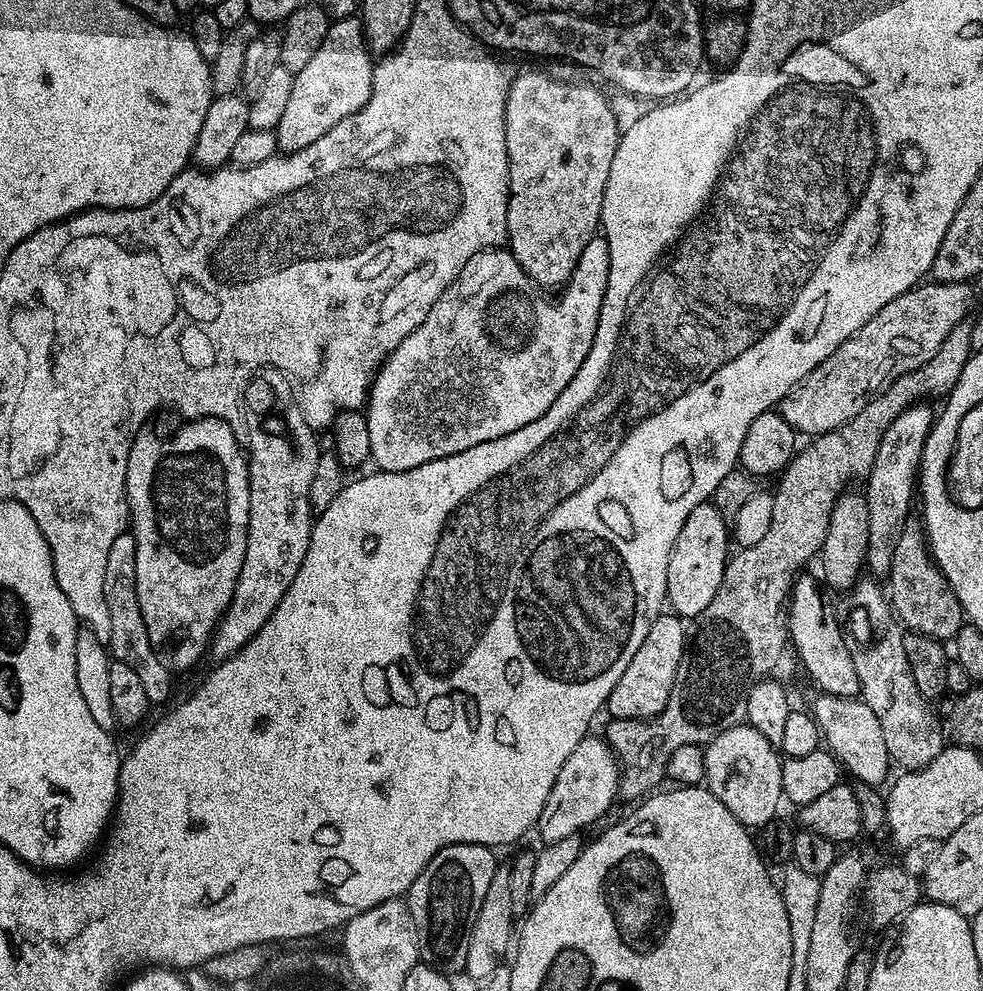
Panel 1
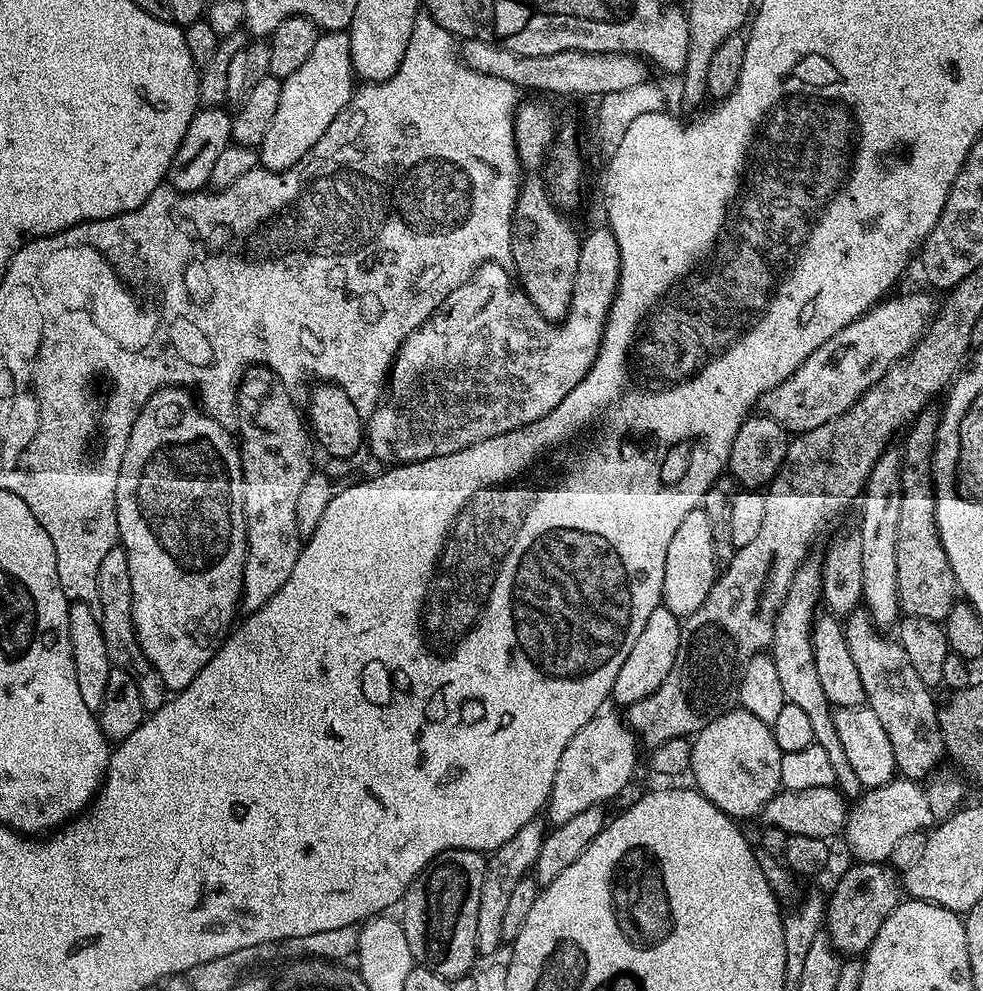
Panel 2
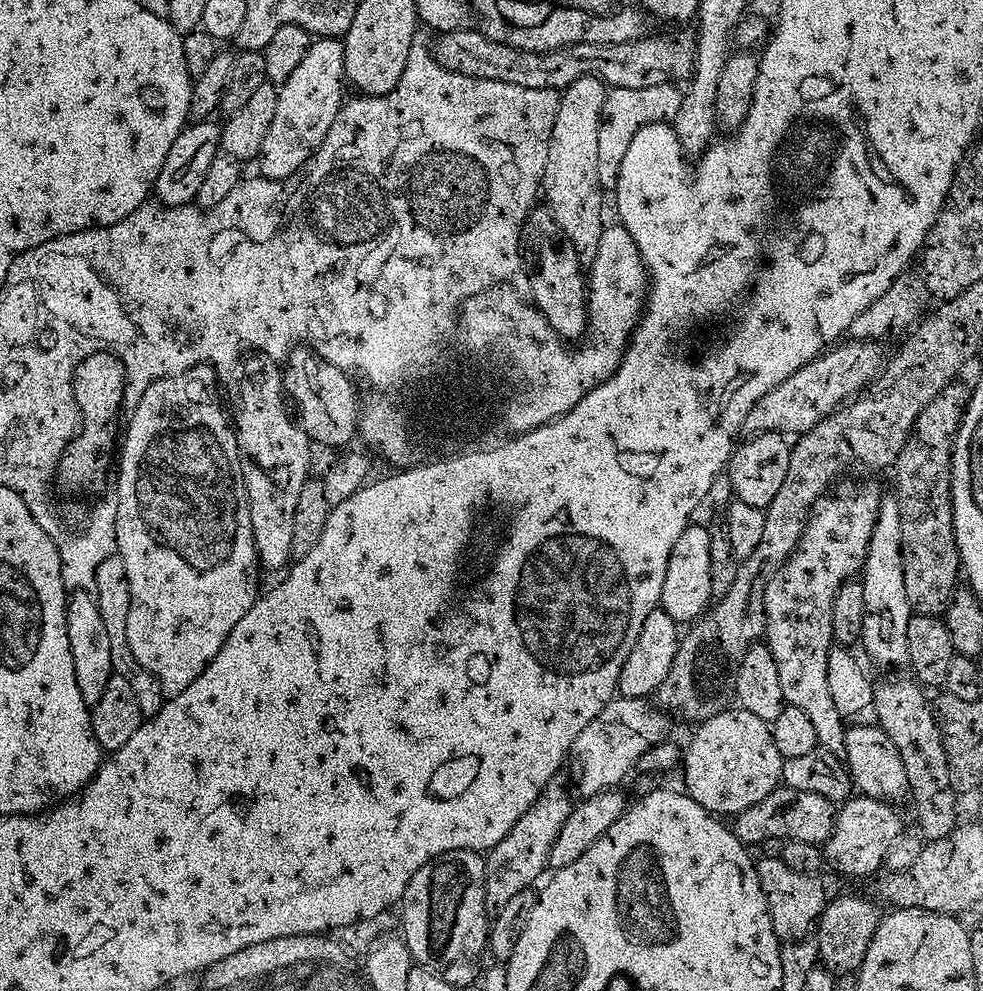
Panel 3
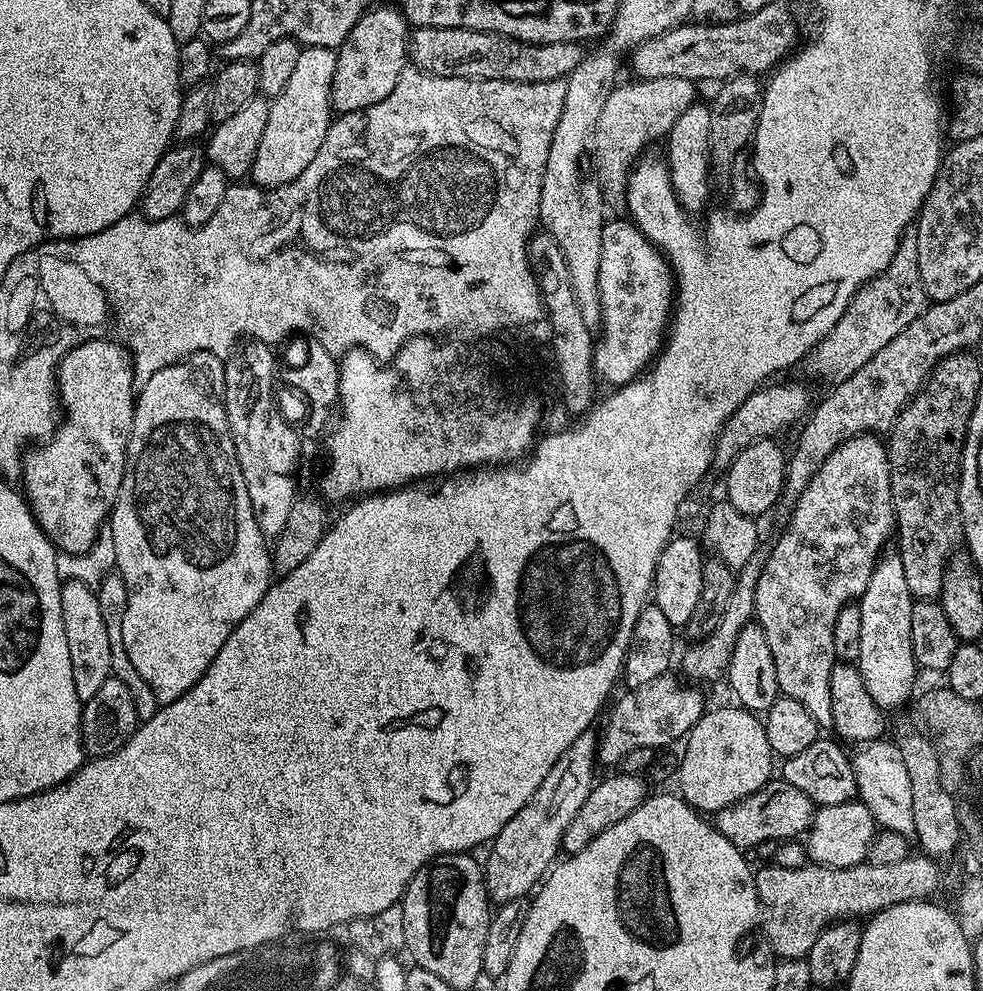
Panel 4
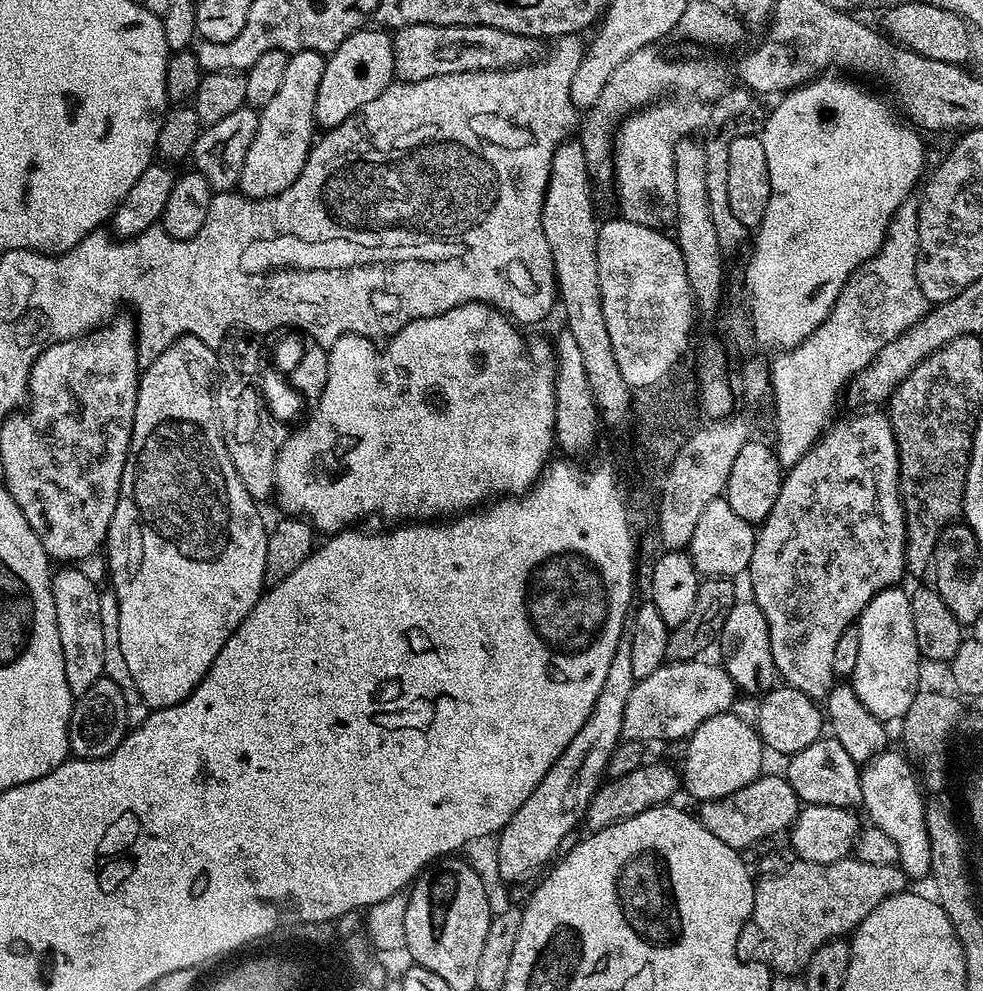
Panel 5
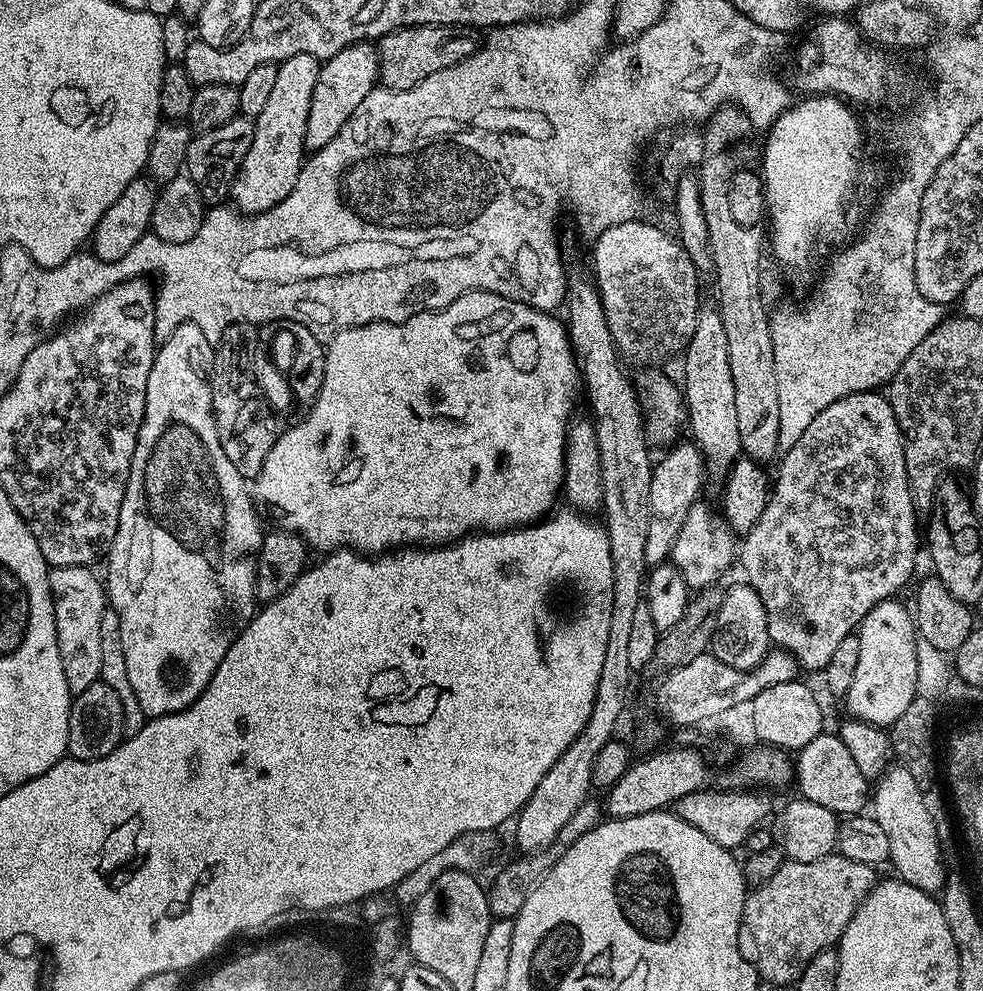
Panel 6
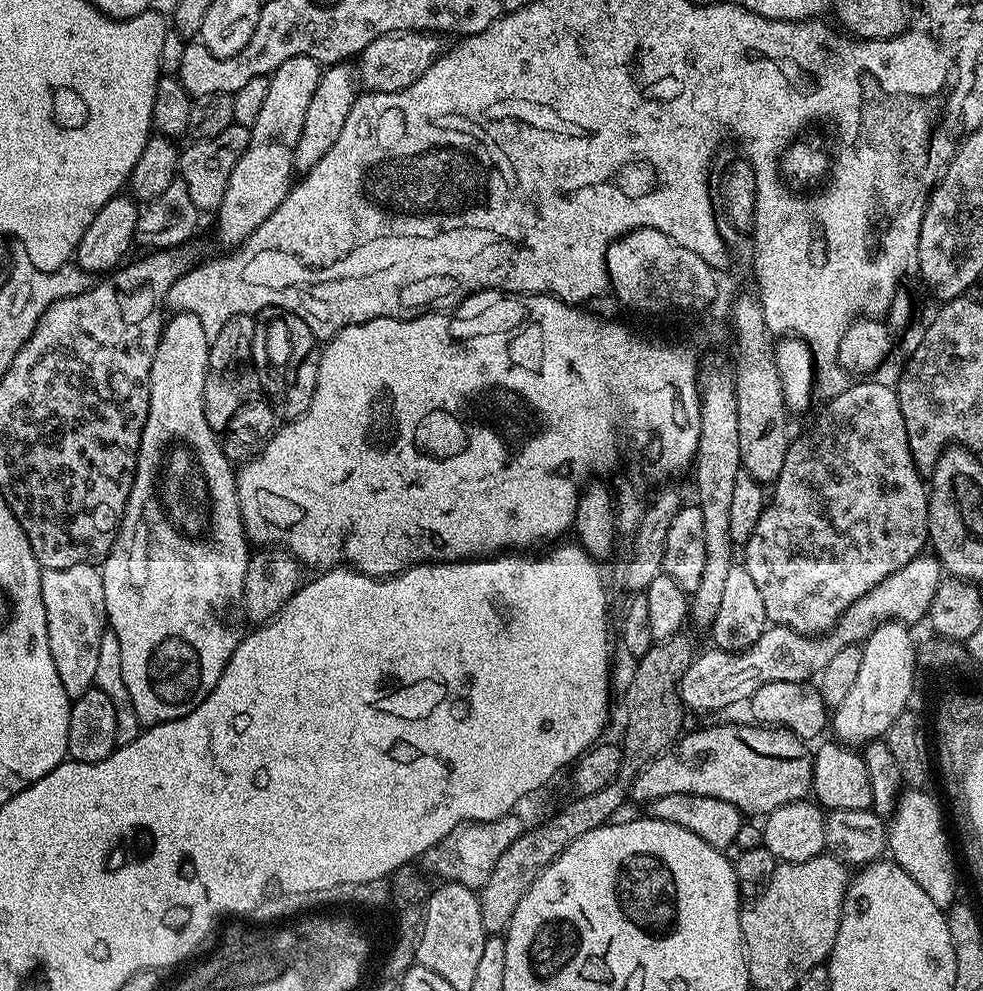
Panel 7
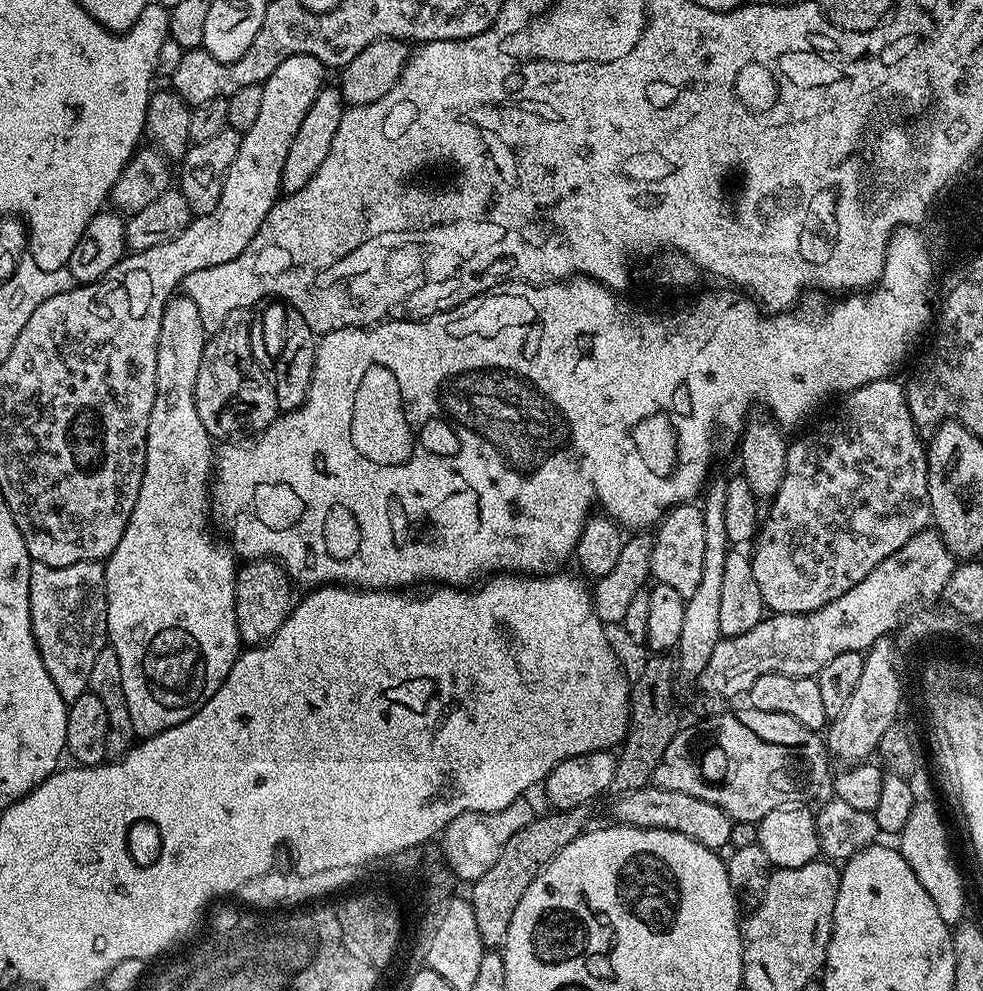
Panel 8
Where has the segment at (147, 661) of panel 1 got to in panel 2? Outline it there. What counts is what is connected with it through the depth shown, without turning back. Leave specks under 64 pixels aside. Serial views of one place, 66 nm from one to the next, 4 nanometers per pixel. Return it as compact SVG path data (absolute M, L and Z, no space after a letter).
M117 546L110 550L110 554L106 554L106 559L98 570L98 614L100 617L98 632L102 637L103 651L107 652L109 661L115 667L129 672L138 682L138 694L142 694L142 706L145 713L151 714L157 712L169 700L170 693L168 687L162 682L162 674L158 674L158 670L154 670L154 666L148 661L146 654L142 654L142 646L138 642L136 627L132 621L133 606L134 598L132 597L132 587L130 586L130 558L126 554L124 547Z

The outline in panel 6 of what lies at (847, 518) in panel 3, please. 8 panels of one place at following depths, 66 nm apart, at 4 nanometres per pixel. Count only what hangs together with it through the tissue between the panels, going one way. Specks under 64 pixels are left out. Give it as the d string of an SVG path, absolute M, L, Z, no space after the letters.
M879 391L855 392L822 410L806 431L802 438L794 442L794 446L784 453L784 461L780 469L774 472L774 487L772 496L766 502L766 510L762 510L762 518L754 522L749 532L743 533L742 543L738 548L738 564L744 567L743 579L762 598L762 606L766 606L766 622L768 623L768 639L777 649L784 649L798 663L804 672L819 673L830 662L834 650L842 638L853 635L864 623L866 614L875 604L893 599L896 591L907 582L916 568L916 555L922 552L922 528L916 525L918 513L916 503L910 490L910 482L906 478L906 454L904 453L904 439L898 426L898 418L894 418L894 410L890 406L887 395Z

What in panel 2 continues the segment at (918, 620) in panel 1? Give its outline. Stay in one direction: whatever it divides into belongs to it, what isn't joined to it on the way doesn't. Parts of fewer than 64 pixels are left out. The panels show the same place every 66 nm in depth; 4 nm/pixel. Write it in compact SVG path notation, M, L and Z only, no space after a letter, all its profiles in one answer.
M925 410L916 417L911 427L912 441L908 453L903 453L907 467L903 469L904 501L898 522L898 596L900 611L905 617L924 618L935 622L947 619L958 603L958 589L954 570L942 546L942 538L936 521L936 489L932 483L930 465L936 446L938 416Z

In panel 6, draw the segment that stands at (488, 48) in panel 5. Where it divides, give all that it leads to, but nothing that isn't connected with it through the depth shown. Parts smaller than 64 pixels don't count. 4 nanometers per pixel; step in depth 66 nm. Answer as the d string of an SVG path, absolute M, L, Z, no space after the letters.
M415 24L412 28L399 28L390 34L380 37L378 51L380 53L379 83L385 88L394 90L410 90L418 86L430 74L438 74L438 70L454 66L467 56L476 53L477 33L463 26L446 24Z

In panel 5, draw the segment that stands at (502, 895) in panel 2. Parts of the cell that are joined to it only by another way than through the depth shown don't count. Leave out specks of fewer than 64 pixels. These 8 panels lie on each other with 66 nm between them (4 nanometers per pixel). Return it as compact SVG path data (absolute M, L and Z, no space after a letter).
M621 638L610 661L610 670L602 681L602 690L598 690L598 698L590 710L590 718L582 722L582 730L570 738L570 746L566 746L554 766L546 770L546 778L534 786L534 794L518 806L510 822L498 833L496 872L502 879L524 880L531 872L543 869L561 851L560 843L575 830L576 823L583 821L588 803L605 779L610 754L622 739L620 730L626 714L626 698L630 698L630 690L636 682L630 666L630 642Z

